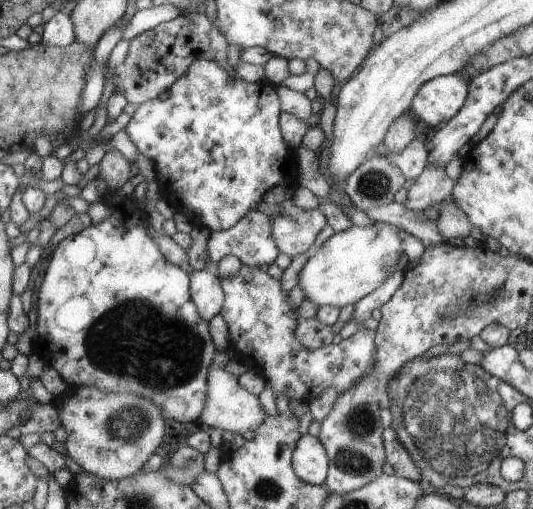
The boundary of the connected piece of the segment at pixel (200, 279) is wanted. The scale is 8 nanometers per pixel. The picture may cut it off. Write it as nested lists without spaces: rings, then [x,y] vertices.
[[[207,270],[193,271],[189,275],[189,295],[195,310],[208,323],[215,314],[219,314],[223,303],[223,292],[217,276]]]

